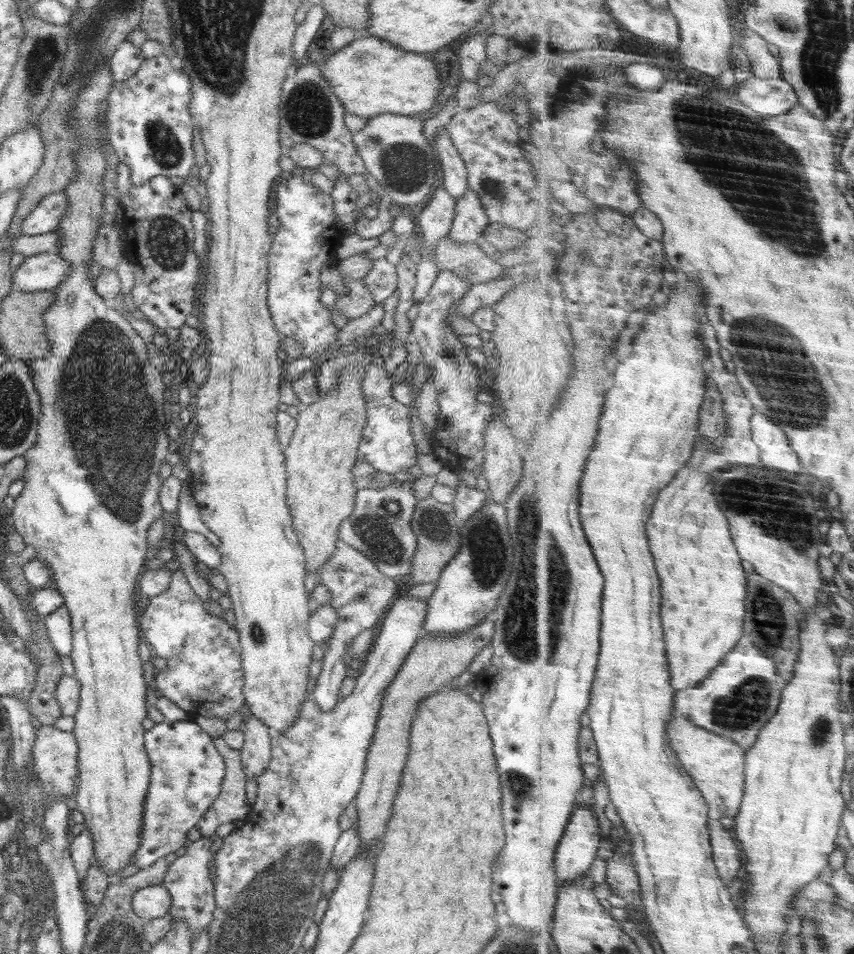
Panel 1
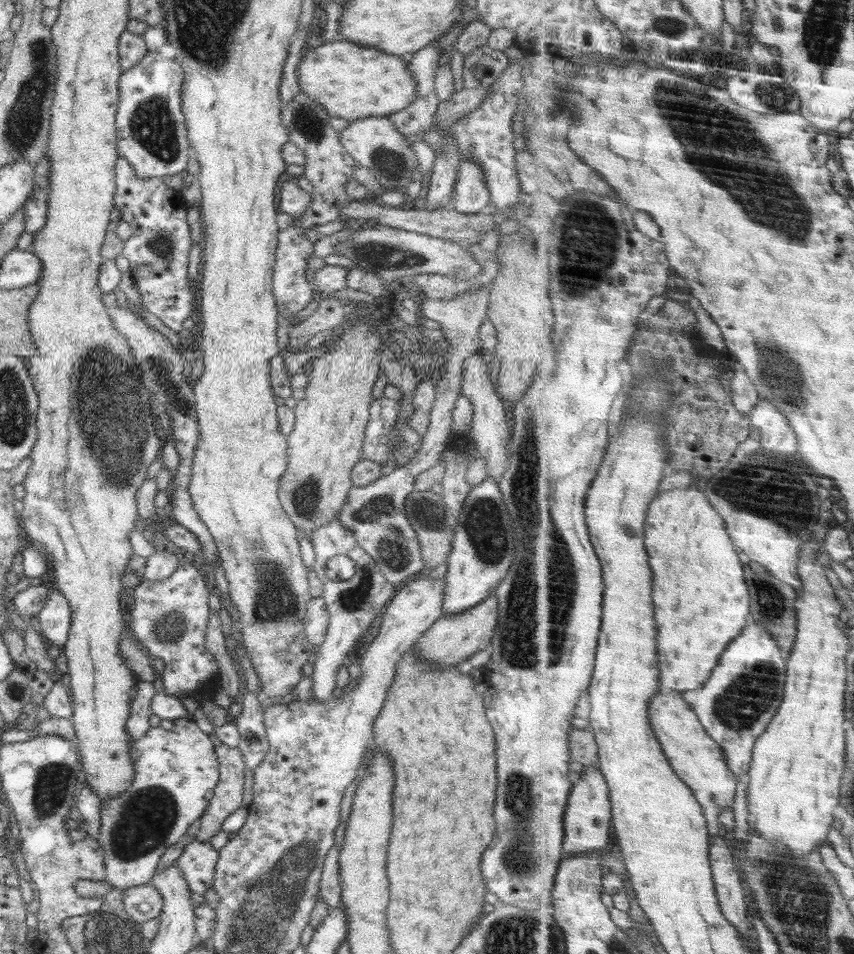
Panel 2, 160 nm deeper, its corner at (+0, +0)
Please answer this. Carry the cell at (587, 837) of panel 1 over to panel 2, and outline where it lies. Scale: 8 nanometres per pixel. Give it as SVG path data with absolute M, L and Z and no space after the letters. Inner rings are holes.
M585 767L577 778L567 810L567 839L564 842L566 857L602 851L610 844L612 822L615 820L611 788L602 768Z

